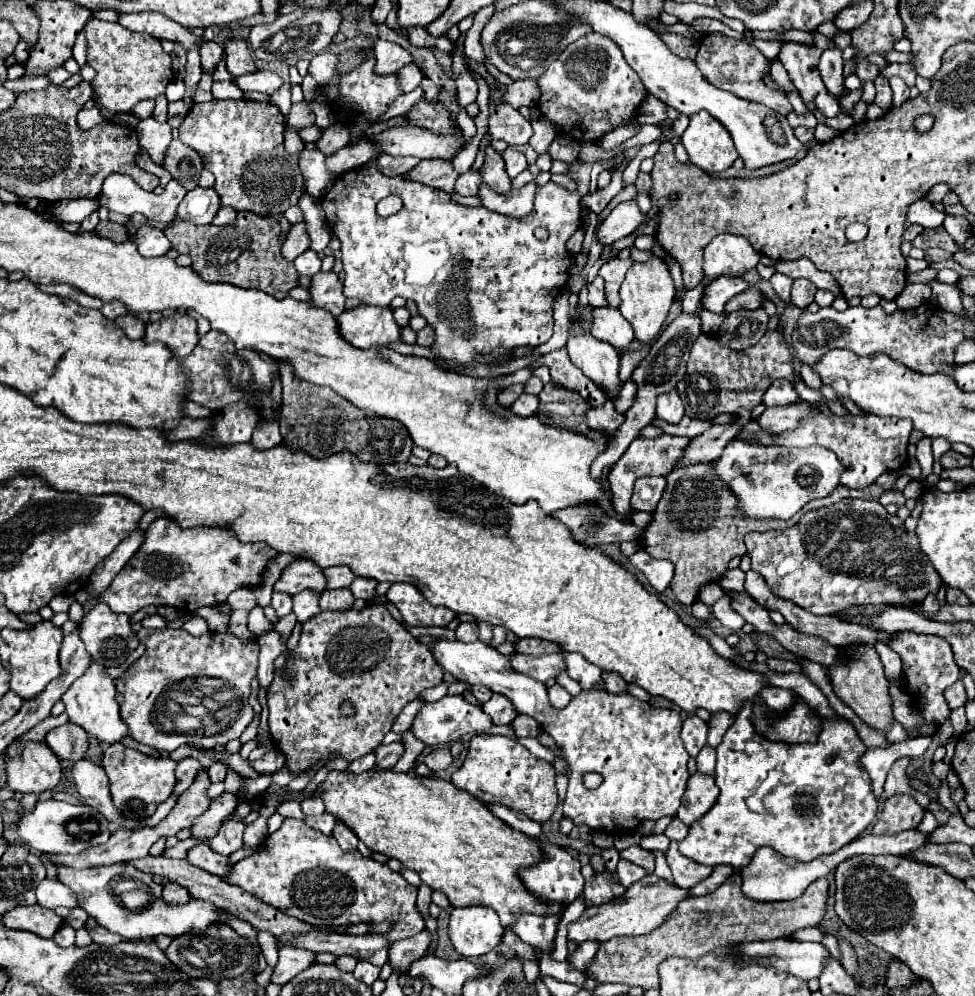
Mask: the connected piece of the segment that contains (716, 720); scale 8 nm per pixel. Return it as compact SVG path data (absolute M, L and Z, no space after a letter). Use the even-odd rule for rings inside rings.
M727 712L713 714L711 722L709 722L709 740L707 740L707 744L711 748L717 748L731 724L733 724L733 716L731 714L727 714Z

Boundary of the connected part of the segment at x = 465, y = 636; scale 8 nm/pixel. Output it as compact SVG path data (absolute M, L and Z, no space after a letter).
M461 622L455 630L455 636L457 640L461 642L475 642L477 636L479 636L479 628L477 628L477 622Z

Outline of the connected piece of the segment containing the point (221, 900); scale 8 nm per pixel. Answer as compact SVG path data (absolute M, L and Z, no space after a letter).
M145 856L145 858L129 862L129 864L133 864L137 870L141 870L145 874L159 874L163 878L179 882L181 886L189 888L189 892L191 892L193 898L209 900L215 906L221 906L223 910L229 910L229 914L233 914L233 916L249 922L257 930L269 930L275 936L277 934L285 934L285 930L293 930L293 932L297 932L297 930L317 930L315 926L309 926L307 922L301 922L297 918L289 918L285 912L281 912L281 910L277 910L277 908L261 902L261 898L255 898L253 894L247 894L245 890L237 890L237 886L231 886L223 878L213 876L213 874L209 874L209 872L205 872L205 870L201 870L201 868L185 862L185 860L173 860L173 858L165 858L165 856L159 856L159 858Z

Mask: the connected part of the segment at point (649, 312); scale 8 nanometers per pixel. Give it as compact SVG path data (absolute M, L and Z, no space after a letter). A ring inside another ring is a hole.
M649 258L647 262L635 262L625 276L625 282L619 290L621 296L621 314L625 316L625 320L629 320L629 324L635 330L635 338L641 342L651 342L653 338L659 336L661 326L667 318L667 312L673 304L675 298L675 286L673 286L673 278L671 272L667 268L667 264L661 258Z

